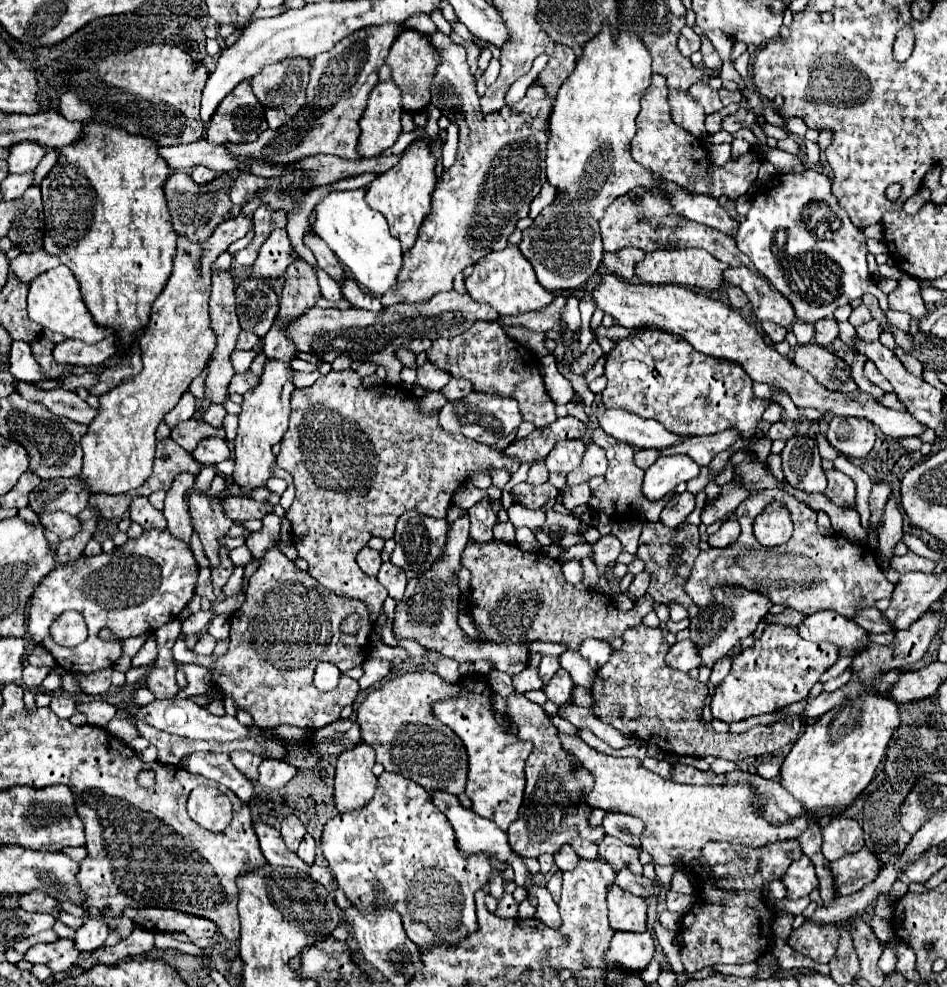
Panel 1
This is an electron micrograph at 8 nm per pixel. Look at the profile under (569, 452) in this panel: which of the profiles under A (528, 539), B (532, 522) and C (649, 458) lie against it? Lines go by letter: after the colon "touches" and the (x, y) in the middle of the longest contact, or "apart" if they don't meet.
A: apart
B: apart
C: apart

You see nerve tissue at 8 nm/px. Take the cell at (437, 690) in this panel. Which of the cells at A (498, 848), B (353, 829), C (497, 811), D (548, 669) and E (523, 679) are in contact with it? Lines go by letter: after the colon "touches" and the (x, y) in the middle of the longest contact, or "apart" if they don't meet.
A: touches (444, 791)
B: touches (408, 778)
C: touches (453, 731)
D: apart
E: apart

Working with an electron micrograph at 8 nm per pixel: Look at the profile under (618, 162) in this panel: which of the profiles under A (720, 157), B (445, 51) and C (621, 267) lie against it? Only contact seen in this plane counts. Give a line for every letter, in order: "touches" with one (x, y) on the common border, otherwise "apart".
A: apart
B: touches (545, 158)
C: touches (602, 259)

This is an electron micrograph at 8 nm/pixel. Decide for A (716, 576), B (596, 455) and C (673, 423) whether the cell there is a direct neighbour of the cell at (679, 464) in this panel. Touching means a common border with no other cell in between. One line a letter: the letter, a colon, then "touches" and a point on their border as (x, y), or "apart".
A: apart
B: apart
C: apart

